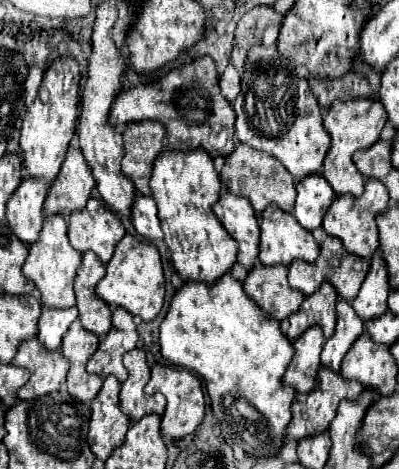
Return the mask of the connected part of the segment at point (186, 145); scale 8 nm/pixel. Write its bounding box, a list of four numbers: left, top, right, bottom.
[110,56,236,158]

